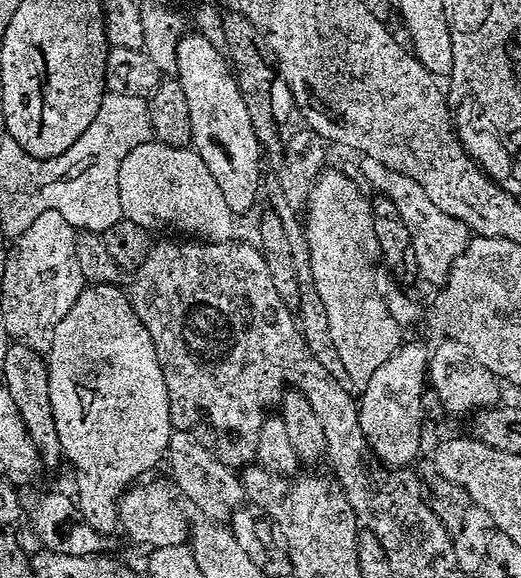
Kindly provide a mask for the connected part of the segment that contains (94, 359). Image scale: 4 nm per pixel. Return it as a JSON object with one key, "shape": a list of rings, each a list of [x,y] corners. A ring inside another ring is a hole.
{"shape":[[[88,286],[84,293],[70,306],[70,311],[66,313],[66,318],[58,322],[58,330],[54,330],[54,342],[46,354],[48,366],[48,381],[50,382],[50,406],[54,416],[54,426],[58,432],[58,442],[65,461],[76,467],[76,492],[74,500],[80,509],[80,513],[89,518],[96,528],[103,533],[112,534],[118,528],[118,505],[125,495],[127,484],[132,484],[143,472],[148,472],[156,463],[161,463],[162,457],[168,451],[168,441],[174,435],[172,419],[170,418],[170,404],[166,394],[166,382],[162,378],[162,366],[156,357],[154,342],[150,334],[142,326],[138,314],[134,314],[131,299],[126,295],[125,289],[112,288],[113,286]]]}

